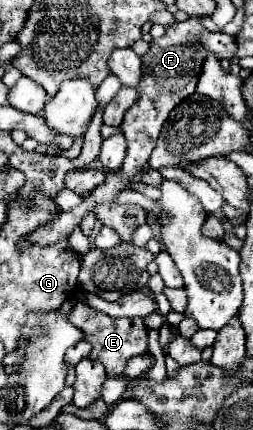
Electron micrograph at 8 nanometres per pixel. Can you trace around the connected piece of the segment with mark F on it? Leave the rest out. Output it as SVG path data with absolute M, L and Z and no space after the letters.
M189 17L181 23L173 23L167 27L165 35L159 39L153 39L149 45L147 55L141 57L143 61L143 69L147 69L137 85L139 97L133 103L133 107L125 113L125 119L121 123L121 129L125 133L127 139L127 157L125 163L121 167L121 173L109 173L107 181L99 187L93 189L93 195L83 199L81 205L73 207L71 211L59 213L59 219L53 221L51 225L39 227L37 231L33 231L25 241L19 243L19 247L23 247L25 243L31 245L51 245L57 243L61 239L69 239L69 235L73 233L73 229L79 225L81 217L91 213L95 205L99 203L113 203L117 199L117 195L127 187L127 183L133 179L133 175L137 175L141 169L145 169L147 159L151 155L151 151L155 149L159 131L163 127L163 123L167 121L167 115L171 109L175 109L183 99L187 99L187 95L195 93L197 81L199 81L199 71L203 67L203 59L207 59L207 55L215 55L217 59L225 59L225 57L233 57L237 51L237 43L235 37L223 33L223 31L209 31L201 25L203 17Z

